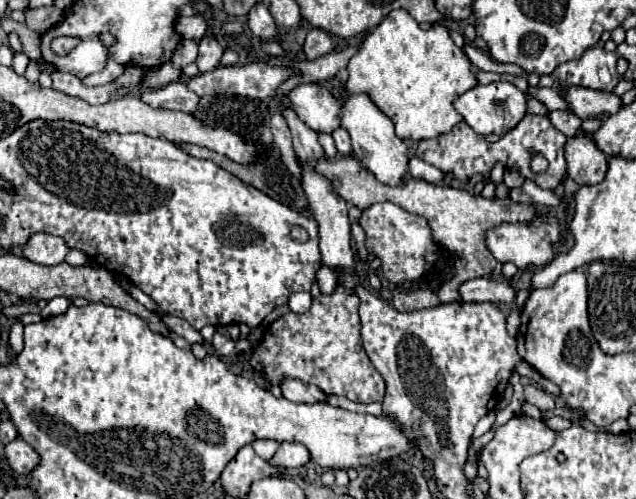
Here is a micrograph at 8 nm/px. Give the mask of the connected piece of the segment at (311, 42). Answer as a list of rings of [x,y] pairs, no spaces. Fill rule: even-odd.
[[[311,29],[307,33],[307,39],[305,39],[305,45],[303,47],[305,47],[305,57],[309,61],[319,59],[319,57],[335,51],[335,45],[333,45],[329,33],[325,33],[323,29]]]

